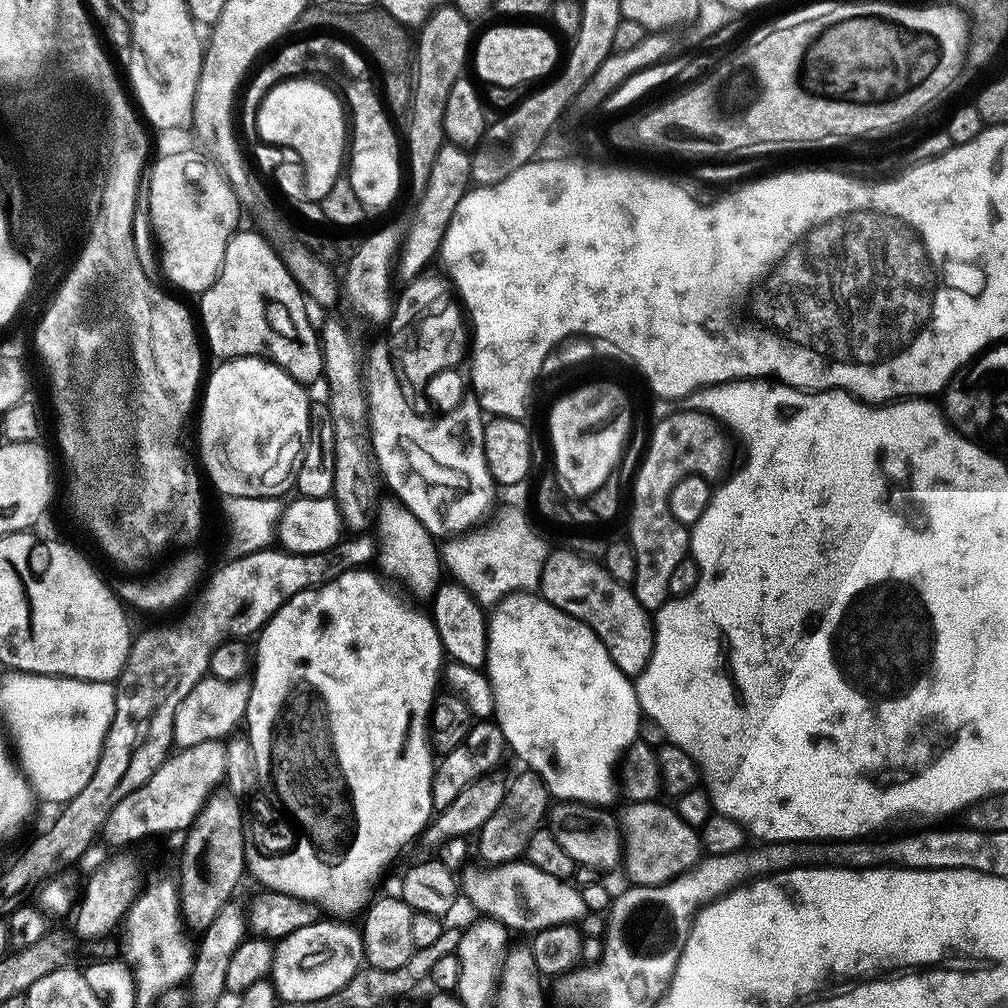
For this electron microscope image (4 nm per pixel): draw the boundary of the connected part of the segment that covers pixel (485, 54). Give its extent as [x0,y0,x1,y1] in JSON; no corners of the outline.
[474,22,557,86]

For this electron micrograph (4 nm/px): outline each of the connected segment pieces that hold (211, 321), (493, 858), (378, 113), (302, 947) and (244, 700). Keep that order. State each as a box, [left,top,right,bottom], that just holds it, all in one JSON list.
[[200,268,324,386],[478,769,550,865],[242,34,402,213],[270,919,365,1005],[172,674,251,748]]

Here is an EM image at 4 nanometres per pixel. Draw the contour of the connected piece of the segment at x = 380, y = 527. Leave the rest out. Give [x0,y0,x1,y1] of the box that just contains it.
[374,498,442,597]

